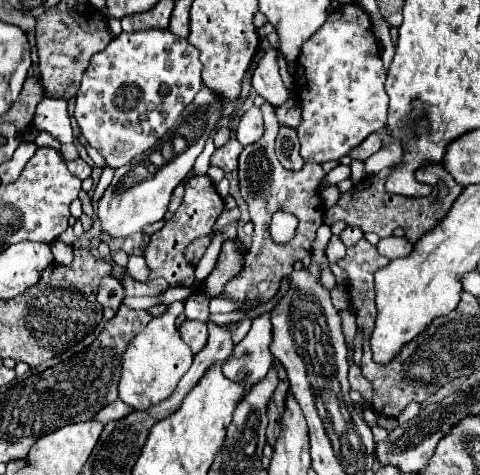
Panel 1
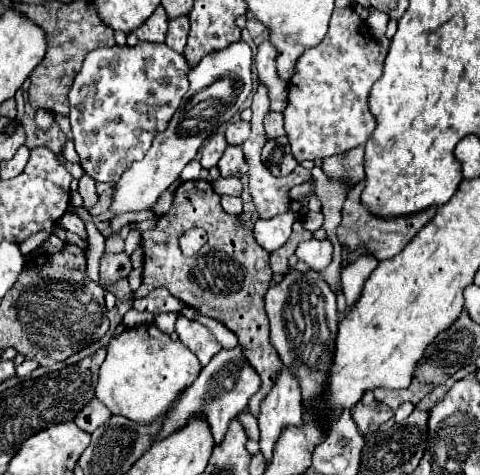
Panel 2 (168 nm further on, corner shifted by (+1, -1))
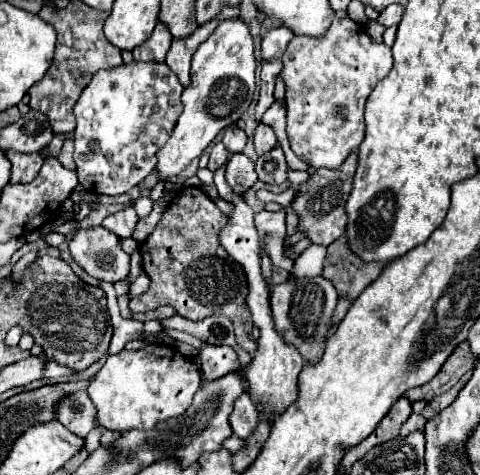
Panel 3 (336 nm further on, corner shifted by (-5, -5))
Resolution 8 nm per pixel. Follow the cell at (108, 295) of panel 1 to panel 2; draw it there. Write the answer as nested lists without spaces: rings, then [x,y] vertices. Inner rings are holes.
[[[120,252],[120,254],[104,254],[100,258],[100,276],[104,282],[116,282],[120,278],[126,278],[128,272],[132,270],[130,256]]]

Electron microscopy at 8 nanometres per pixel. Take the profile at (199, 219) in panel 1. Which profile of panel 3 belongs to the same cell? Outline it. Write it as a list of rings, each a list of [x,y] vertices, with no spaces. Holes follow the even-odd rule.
[[[182,188],[178,196],[170,202],[168,210],[162,214],[154,232],[140,246],[142,266],[144,266],[144,272],[150,276],[150,288],[146,294],[130,300],[130,310],[150,312],[160,306],[174,306],[180,316],[190,318],[190,320],[200,320],[212,314],[228,316],[230,322],[234,324],[238,346],[242,346],[252,356],[256,354],[256,340],[252,338],[254,326],[252,326],[252,316],[248,314],[248,304],[246,304],[248,282],[244,278],[244,268],[236,266],[236,262],[232,262],[232,256],[220,246],[218,238],[220,238],[220,230],[224,228],[224,222],[228,222],[226,216],[218,210],[214,200],[202,188]],[[188,240],[194,242],[192,248],[188,248]]]

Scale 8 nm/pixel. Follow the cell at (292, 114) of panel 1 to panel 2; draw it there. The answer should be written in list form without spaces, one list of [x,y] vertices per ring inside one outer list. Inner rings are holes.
[[[268,112],[268,116],[264,118],[264,132],[266,132],[266,138],[270,138],[270,140],[284,134],[284,124],[282,124],[280,112]]]

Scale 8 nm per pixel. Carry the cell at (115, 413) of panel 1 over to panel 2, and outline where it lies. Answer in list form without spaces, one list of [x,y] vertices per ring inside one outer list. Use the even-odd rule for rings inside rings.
[[[92,398],[74,418],[76,426],[88,434],[92,434],[98,426],[102,426],[102,422],[106,422],[112,414],[106,410],[106,406],[102,406],[96,398]]]

